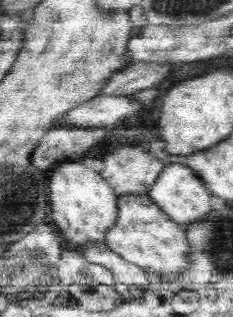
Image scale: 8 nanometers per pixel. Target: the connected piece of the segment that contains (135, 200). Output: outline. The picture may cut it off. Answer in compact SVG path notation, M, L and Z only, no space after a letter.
M124 195L117 204L118 220L107 232L107 246L126 260L145 268L152 274L178 278L192 266L192 248L186 238L186 228L176 224L149 195Z

